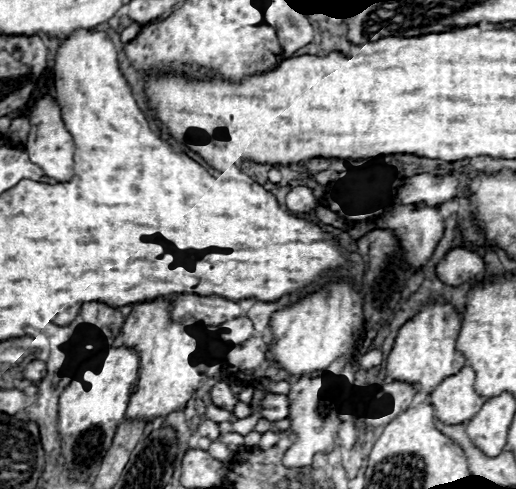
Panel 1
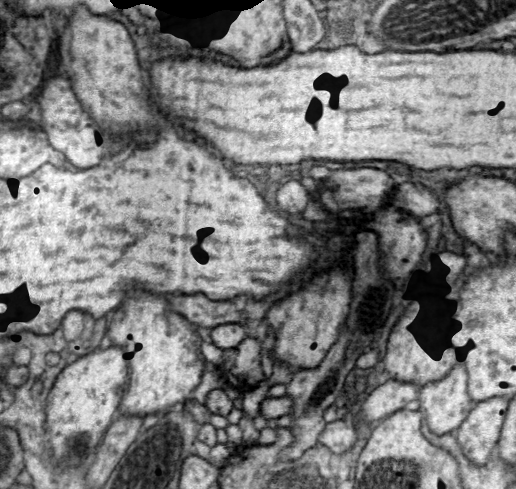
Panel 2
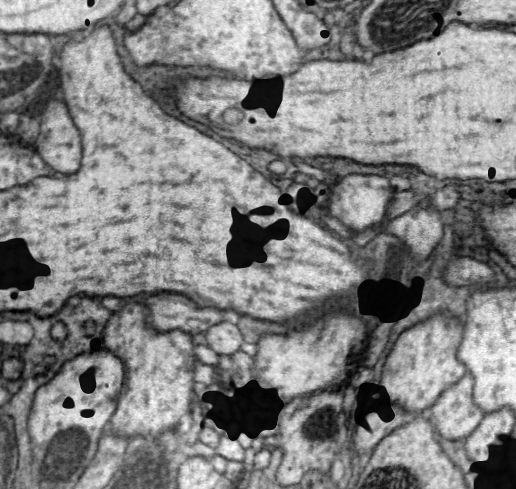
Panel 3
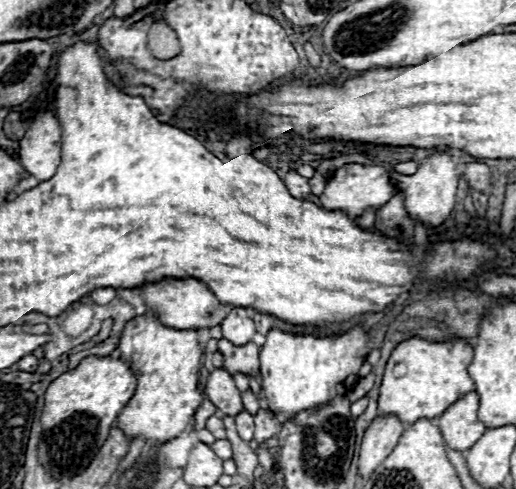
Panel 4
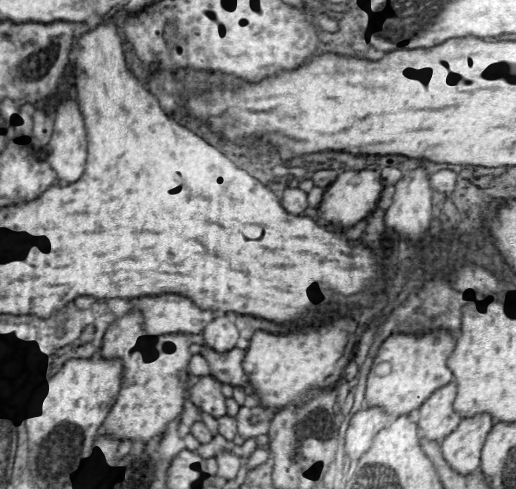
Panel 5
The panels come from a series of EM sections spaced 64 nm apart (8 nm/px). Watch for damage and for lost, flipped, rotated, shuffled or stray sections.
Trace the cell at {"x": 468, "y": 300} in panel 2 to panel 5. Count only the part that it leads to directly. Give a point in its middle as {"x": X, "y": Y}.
{"x": 499, "y": 355}

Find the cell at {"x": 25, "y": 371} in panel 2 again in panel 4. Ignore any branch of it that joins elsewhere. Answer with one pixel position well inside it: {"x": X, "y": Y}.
{"x": 28, "y": 364}

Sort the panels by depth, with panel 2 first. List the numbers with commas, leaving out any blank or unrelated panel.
2, 1, 3, 5, 4

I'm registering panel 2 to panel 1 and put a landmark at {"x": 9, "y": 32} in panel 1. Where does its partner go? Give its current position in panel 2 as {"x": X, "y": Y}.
{"x": 17, "y": 18}

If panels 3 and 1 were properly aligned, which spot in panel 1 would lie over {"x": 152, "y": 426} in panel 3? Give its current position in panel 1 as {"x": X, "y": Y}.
{"x": 157, "y": 419}

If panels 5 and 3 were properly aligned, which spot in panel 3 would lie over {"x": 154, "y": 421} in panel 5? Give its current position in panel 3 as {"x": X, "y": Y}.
{"x": 159, "y": 424}

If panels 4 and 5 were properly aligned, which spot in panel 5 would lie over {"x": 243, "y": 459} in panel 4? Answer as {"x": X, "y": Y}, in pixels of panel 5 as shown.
{"x": 227, "y": 460}

